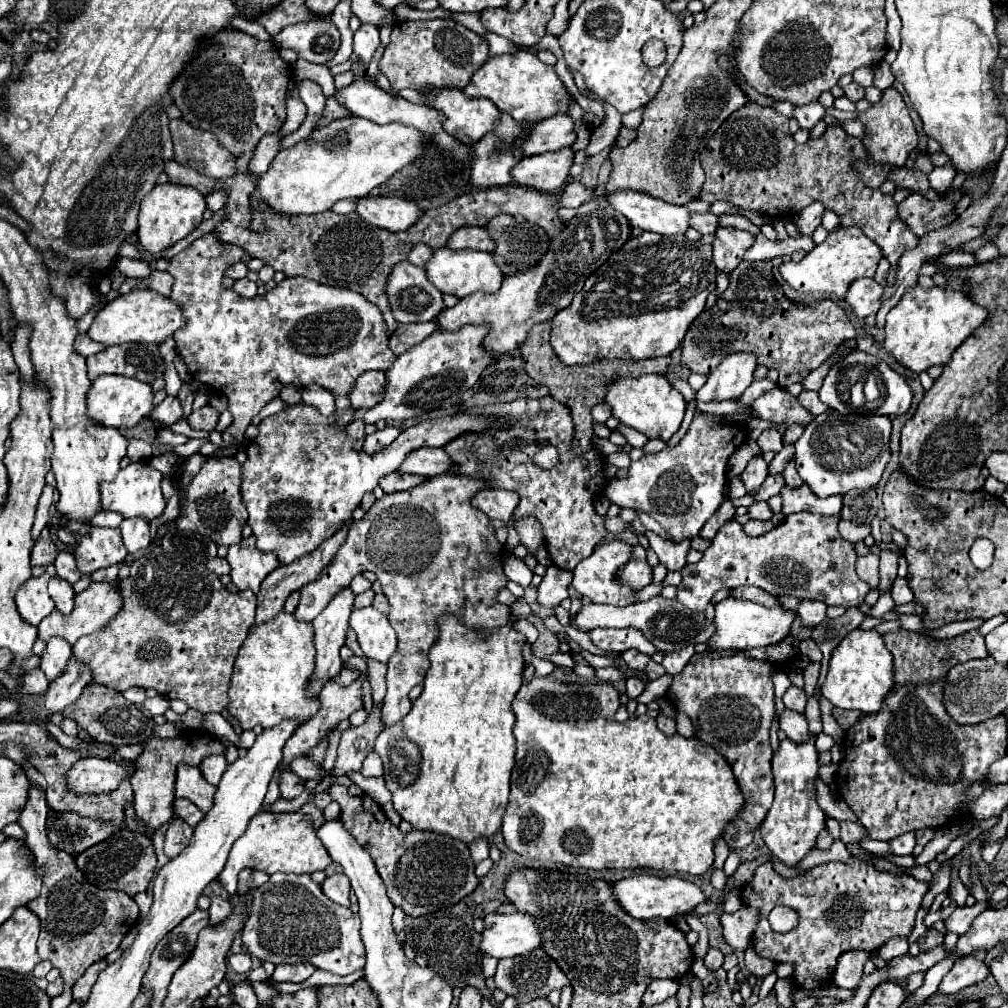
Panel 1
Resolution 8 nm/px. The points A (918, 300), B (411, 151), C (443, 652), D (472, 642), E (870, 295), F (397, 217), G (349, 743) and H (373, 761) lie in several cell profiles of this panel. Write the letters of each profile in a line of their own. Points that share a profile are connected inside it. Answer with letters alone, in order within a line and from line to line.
A
B
C D
E
F
G
H

